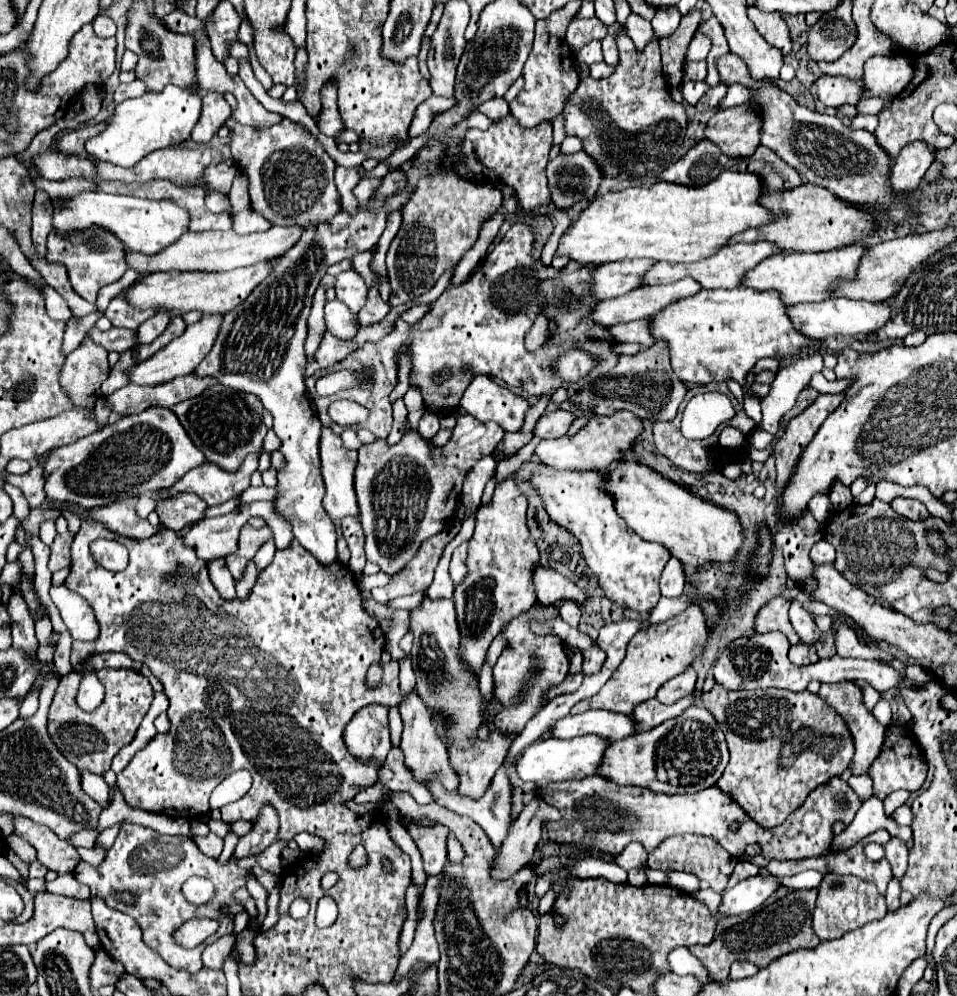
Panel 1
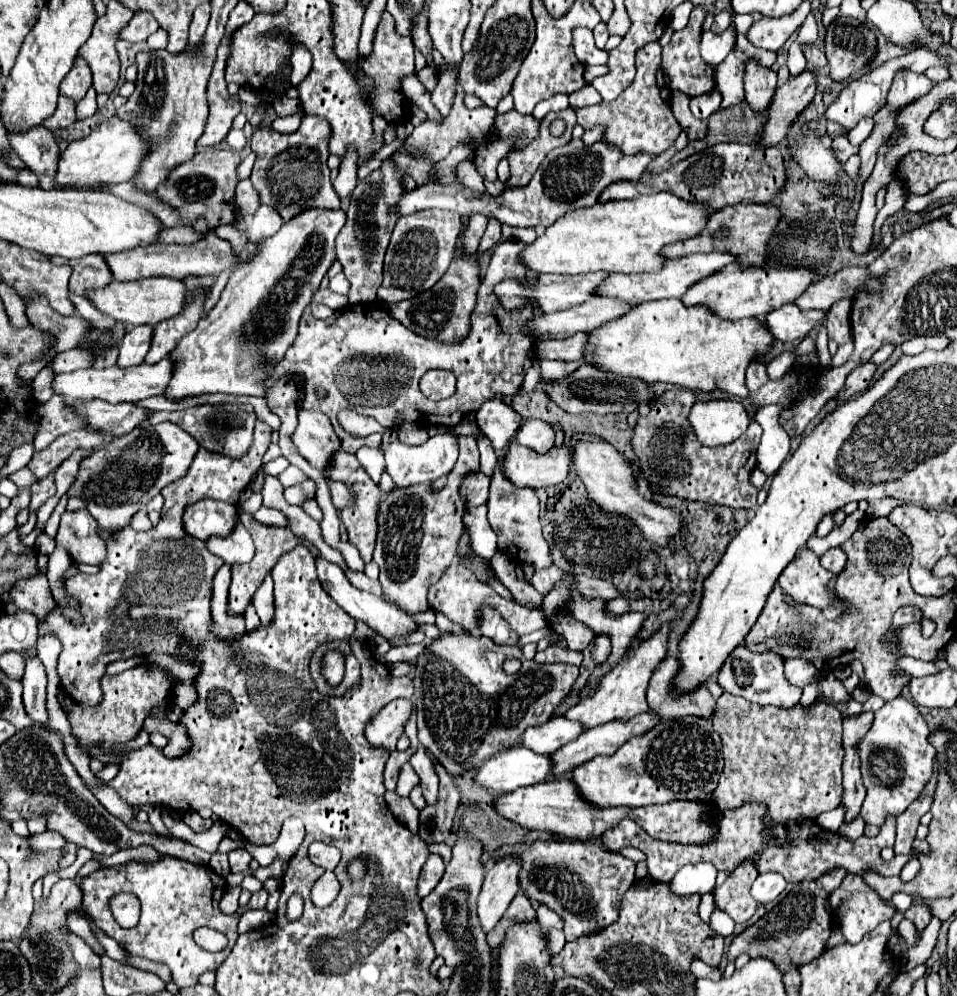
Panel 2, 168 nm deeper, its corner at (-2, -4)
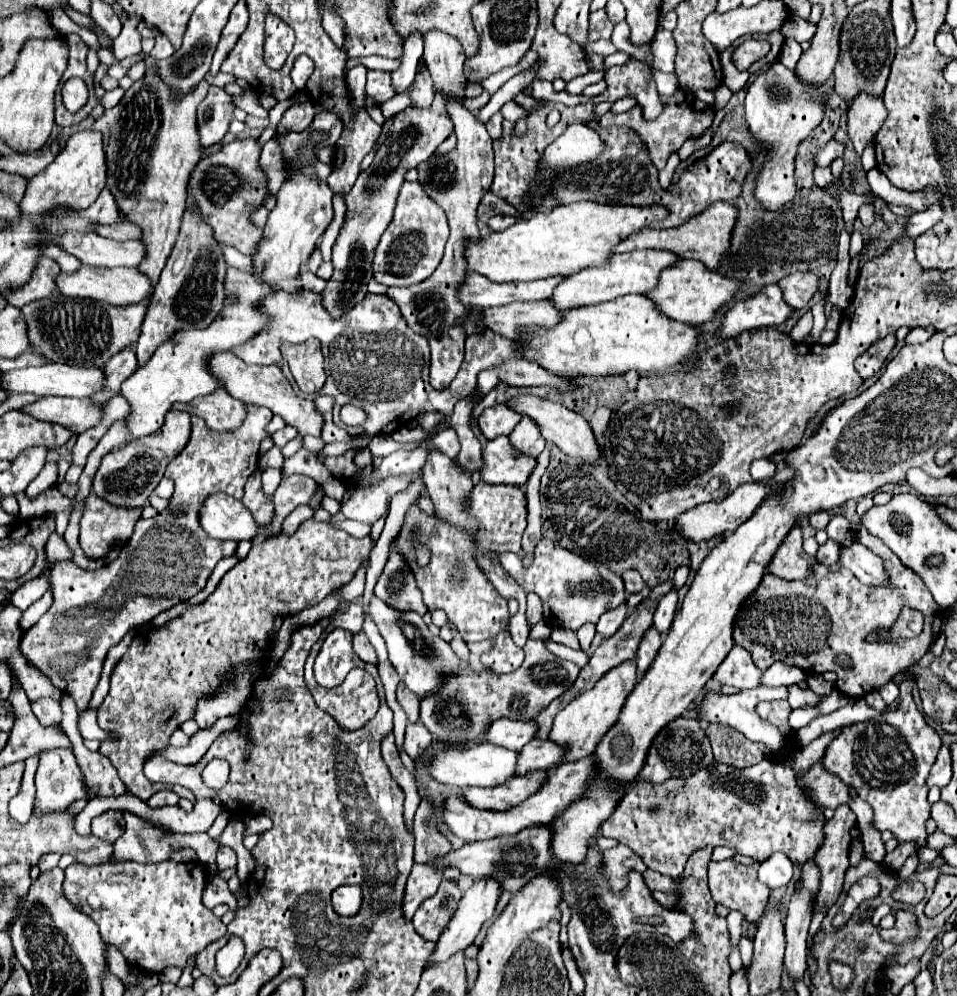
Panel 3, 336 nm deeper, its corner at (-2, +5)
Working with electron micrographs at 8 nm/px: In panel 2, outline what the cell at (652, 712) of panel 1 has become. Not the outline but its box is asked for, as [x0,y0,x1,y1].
[553,712,661,776]

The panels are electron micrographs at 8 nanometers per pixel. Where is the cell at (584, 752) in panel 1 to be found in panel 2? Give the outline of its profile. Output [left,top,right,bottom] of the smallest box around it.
[475,746,553,794]

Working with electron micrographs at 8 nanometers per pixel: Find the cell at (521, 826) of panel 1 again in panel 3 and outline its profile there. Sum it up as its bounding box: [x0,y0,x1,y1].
[427,879,501,965]

